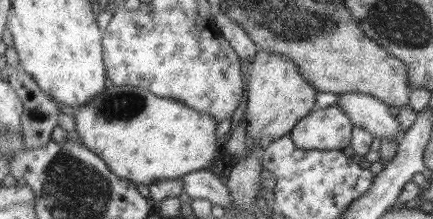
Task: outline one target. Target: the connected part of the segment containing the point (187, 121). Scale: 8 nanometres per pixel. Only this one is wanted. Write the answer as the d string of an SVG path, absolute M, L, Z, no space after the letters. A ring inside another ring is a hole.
M108 83L104 91L94 95L86 105L74 111L76 131L81 143L93 151L122 179L139 185L182 178L189 173L204 170L218 156L222 142L216 138L216 120L208 113L198 112L172 98L160 98L140 86L116 86Z

